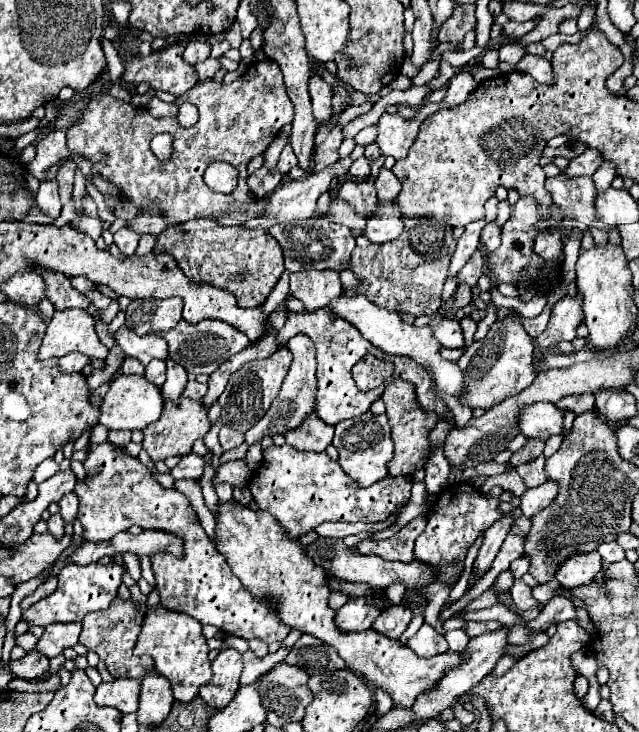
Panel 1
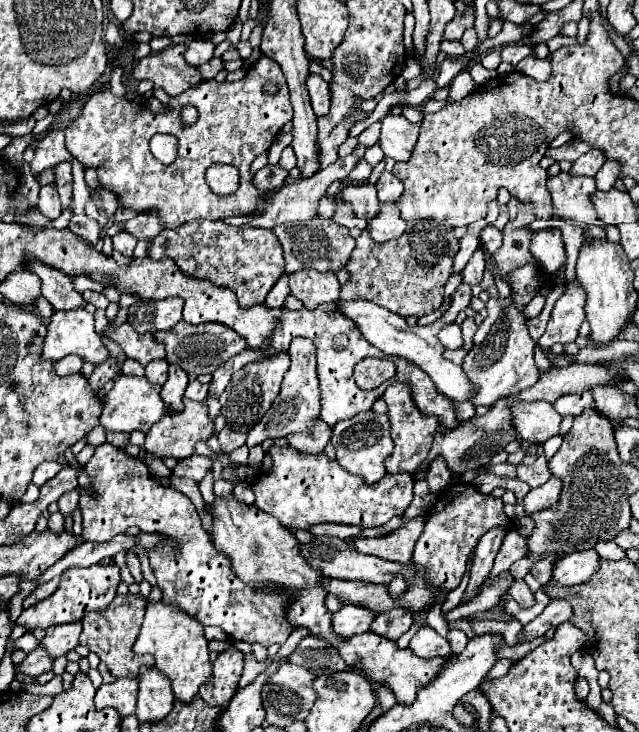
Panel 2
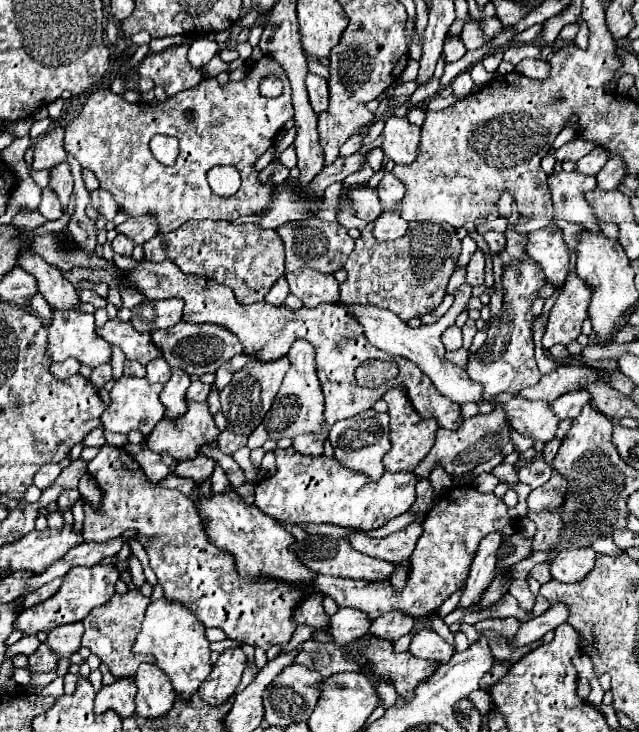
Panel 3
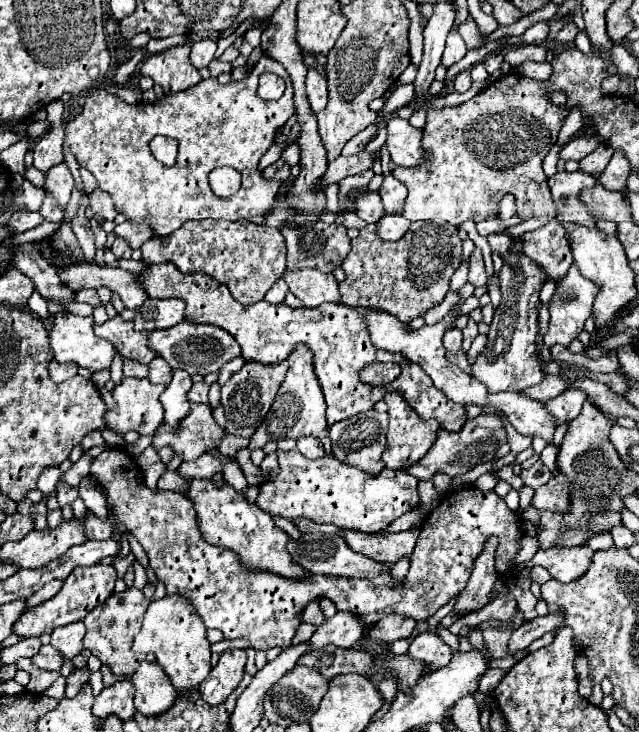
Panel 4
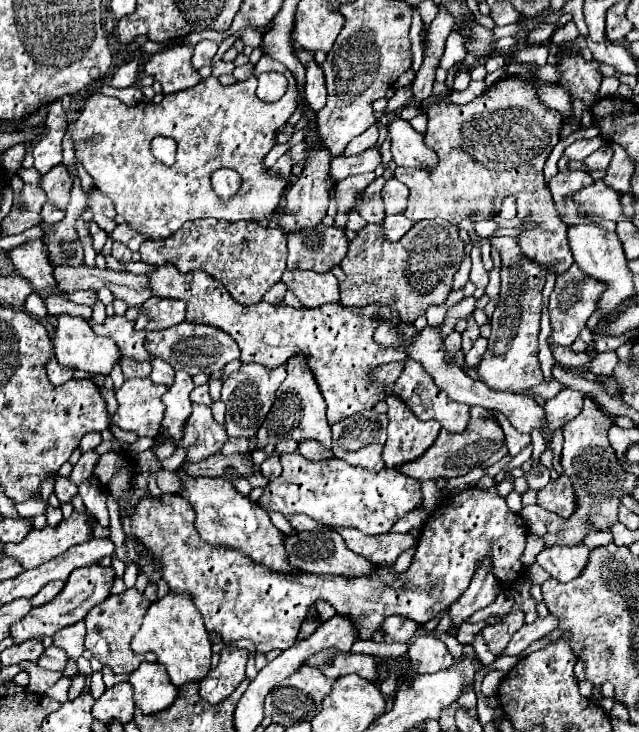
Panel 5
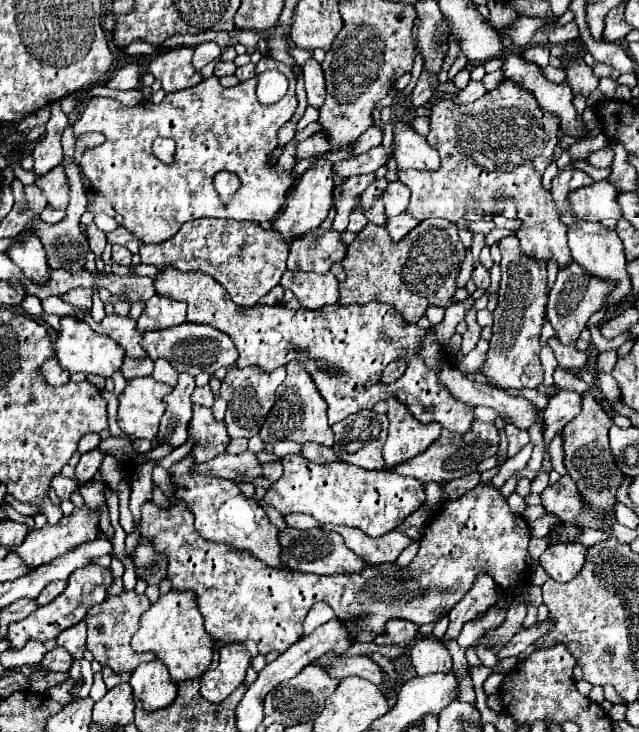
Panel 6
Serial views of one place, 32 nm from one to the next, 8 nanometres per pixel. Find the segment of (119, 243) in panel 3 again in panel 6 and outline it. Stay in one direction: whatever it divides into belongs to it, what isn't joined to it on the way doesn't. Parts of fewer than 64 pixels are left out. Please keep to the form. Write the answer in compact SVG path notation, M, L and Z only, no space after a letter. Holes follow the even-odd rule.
M112 246L112 260L114 260L116 264L130 266L130 258L132 258L132 254L130 254L124 246Z

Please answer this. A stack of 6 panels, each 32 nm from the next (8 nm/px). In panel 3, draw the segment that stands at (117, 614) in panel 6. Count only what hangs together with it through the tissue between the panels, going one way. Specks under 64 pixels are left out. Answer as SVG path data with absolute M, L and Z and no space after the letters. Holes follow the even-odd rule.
M137 589L128 591L125 594L115 593L108 603L94 608L82 622L84 622L84 636L82 636L82 646L88 648L92 654L96 654L116 678L132 678L136 674L136 668L142 662L154 663L152 655L136 655L132 652L132 644L136 634L140 632L145 611L150 604L150 599L142 595Z

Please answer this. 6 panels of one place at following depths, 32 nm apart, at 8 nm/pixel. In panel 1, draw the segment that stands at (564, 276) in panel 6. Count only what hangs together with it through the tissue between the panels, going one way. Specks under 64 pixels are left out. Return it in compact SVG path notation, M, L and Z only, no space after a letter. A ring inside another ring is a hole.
M576 290L574 296L570 294L562 296L552 308L552 316L546 330L534 340L536 348L548 350L556 342L562 340L572 342L576 338L576 328L582 324L582 320L584 320L584 312L582 312L580 290Z

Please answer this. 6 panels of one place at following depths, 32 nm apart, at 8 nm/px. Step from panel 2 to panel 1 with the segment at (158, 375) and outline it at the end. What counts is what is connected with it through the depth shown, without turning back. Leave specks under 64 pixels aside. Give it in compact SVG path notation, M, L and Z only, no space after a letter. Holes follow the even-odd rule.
M152 360L148 366L146 366L146 380L156 384L156 386L162 386L164 380L166 380L166 362L164 360Z

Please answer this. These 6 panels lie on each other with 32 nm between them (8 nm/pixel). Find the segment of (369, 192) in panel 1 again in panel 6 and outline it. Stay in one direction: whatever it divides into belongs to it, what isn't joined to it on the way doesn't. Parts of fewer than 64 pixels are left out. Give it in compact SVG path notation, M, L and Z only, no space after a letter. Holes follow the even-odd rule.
M378 198L376 200L376 204L370 208L370 210L364 210L364 214L366 214L366 218L372 222L372 224L378 224L378 226L384 226L386 224L386 214L384 214L384 204L382 204L382 200Z

